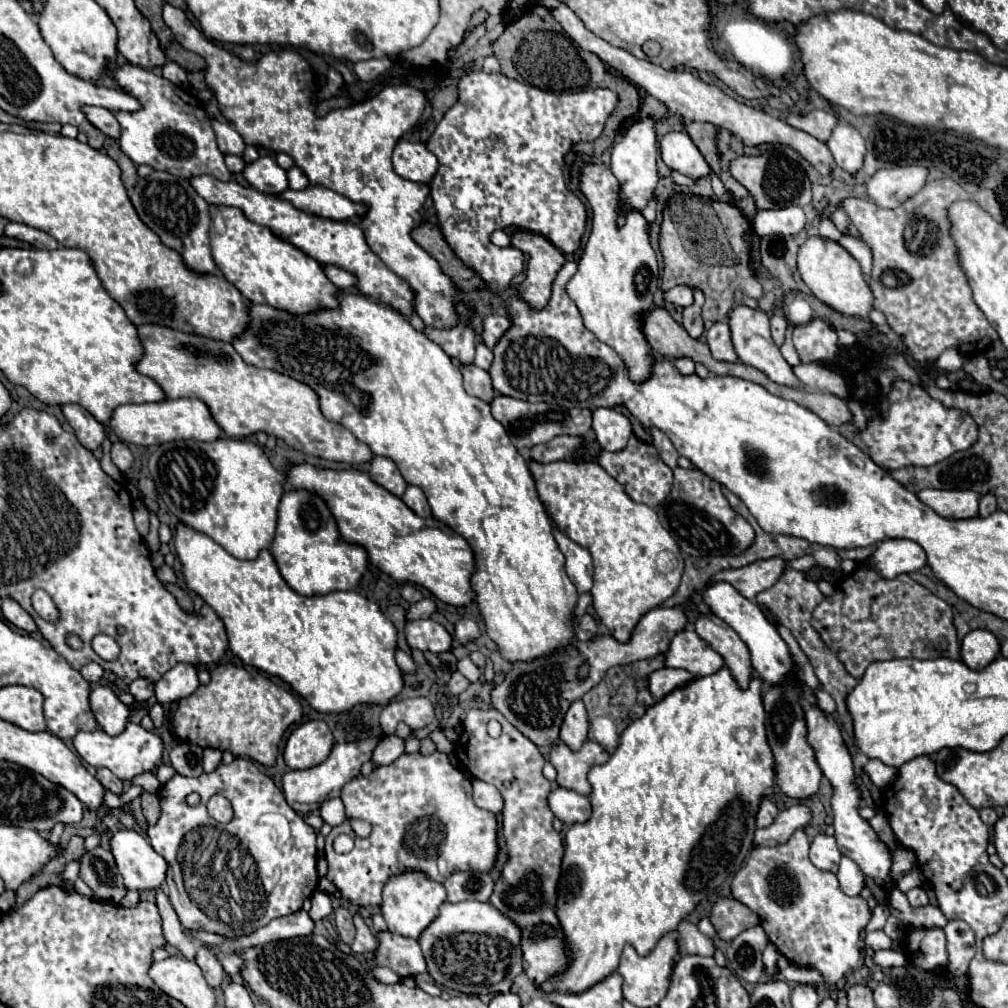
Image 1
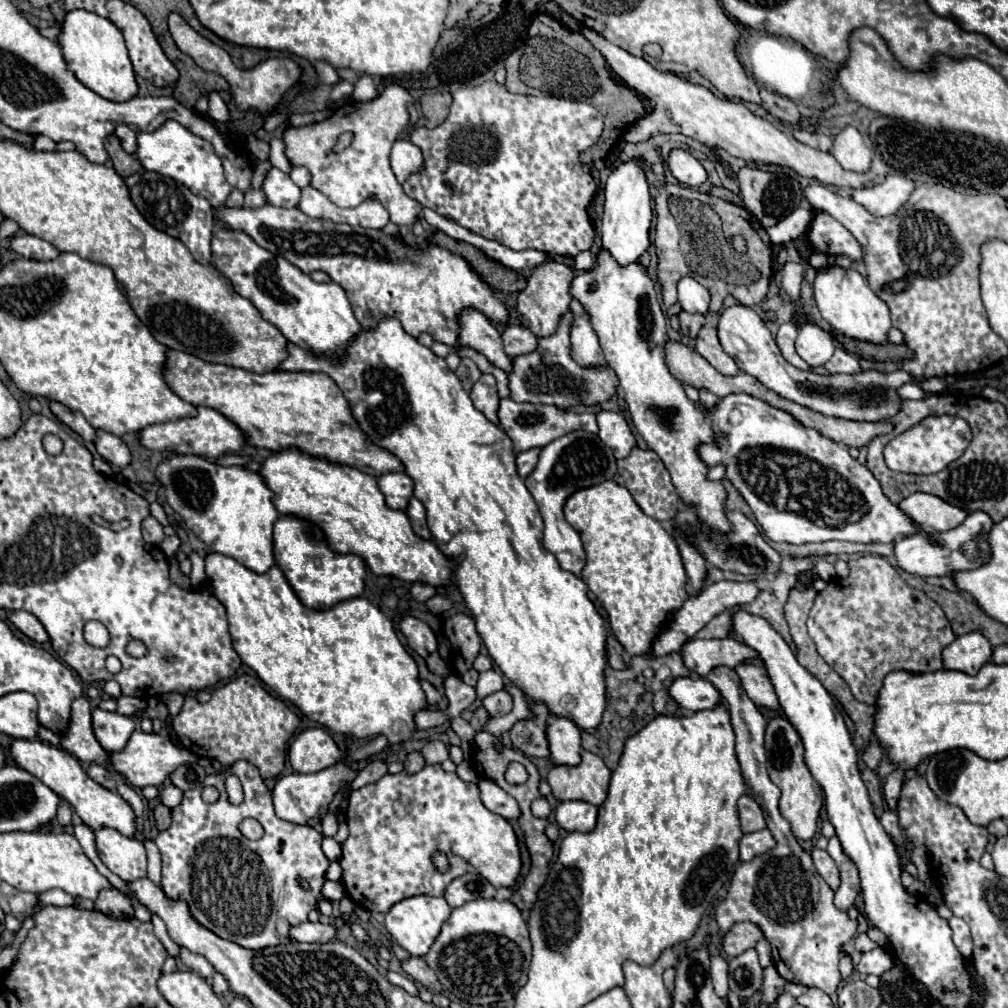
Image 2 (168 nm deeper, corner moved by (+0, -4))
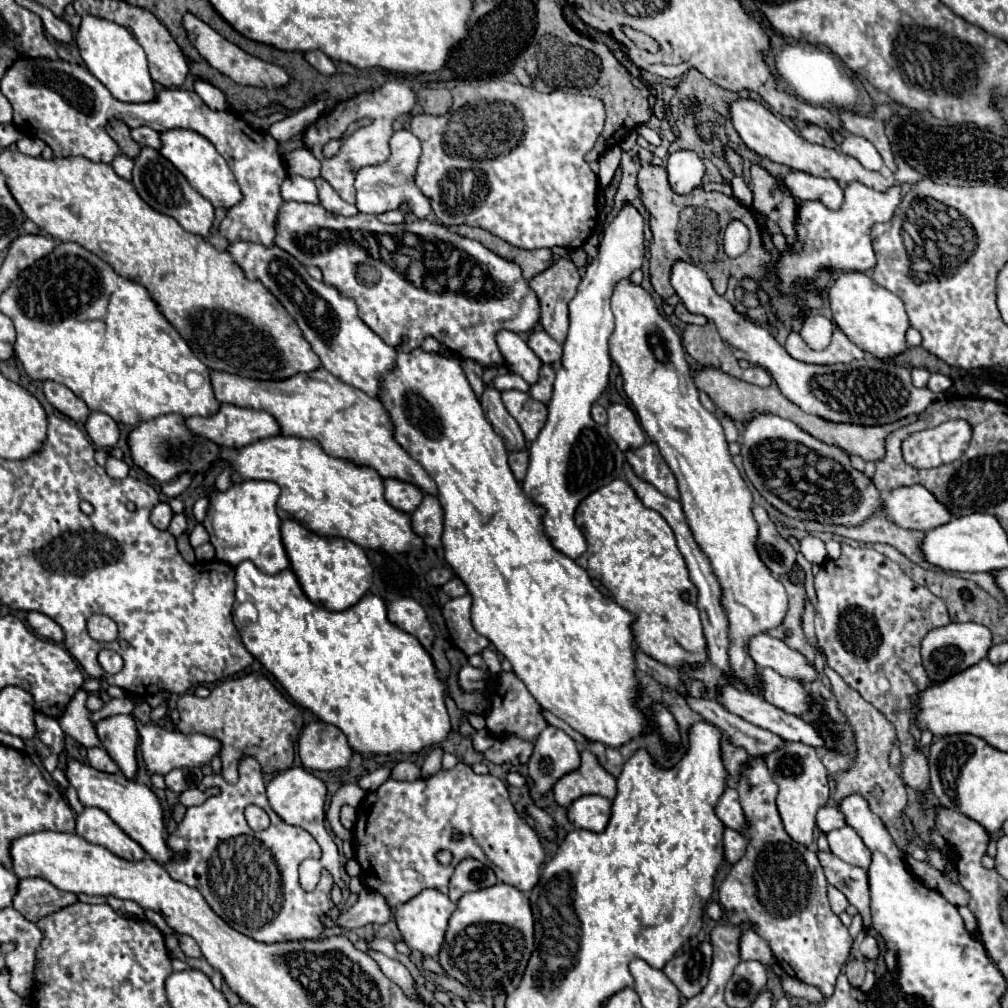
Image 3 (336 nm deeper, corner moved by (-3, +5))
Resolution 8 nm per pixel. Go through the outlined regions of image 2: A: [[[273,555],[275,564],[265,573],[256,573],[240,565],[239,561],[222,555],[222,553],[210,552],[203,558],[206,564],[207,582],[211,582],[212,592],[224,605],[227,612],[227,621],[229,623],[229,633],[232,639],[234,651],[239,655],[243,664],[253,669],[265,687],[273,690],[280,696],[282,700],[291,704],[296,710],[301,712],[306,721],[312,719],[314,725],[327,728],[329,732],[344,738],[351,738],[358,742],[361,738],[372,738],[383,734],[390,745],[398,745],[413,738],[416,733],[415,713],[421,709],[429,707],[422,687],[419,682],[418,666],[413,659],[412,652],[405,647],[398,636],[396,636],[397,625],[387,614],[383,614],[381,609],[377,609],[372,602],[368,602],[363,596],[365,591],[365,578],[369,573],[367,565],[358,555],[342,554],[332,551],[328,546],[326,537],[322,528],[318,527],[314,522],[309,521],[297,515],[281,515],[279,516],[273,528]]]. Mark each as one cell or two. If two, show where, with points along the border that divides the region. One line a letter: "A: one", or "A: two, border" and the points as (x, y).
A: two, border (274, 564), (281, 570), (293, 592), (311, 608), (328, 608), (340, 600), (362, 596)

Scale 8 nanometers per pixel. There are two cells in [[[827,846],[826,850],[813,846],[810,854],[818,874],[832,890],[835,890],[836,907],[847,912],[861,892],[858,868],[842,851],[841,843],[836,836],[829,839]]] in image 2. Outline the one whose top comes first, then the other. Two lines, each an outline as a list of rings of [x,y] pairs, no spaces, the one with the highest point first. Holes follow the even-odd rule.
[[[836,836],[829,839],[827,846],[825,851],[836,862],[840,877],[840,886],[835,889],[834,903],[838,909],[847,912],[861,892],[858,868],[854,861],[842,851],[841,843]]]
[[[813,846],[810,854],[816,870],[818,870],[818,874],[821,875],[824,882],[826,882],[832,890],[840,886],[840,877],[836,862],[832,860],[832,857],[828,855],[827,851]]]

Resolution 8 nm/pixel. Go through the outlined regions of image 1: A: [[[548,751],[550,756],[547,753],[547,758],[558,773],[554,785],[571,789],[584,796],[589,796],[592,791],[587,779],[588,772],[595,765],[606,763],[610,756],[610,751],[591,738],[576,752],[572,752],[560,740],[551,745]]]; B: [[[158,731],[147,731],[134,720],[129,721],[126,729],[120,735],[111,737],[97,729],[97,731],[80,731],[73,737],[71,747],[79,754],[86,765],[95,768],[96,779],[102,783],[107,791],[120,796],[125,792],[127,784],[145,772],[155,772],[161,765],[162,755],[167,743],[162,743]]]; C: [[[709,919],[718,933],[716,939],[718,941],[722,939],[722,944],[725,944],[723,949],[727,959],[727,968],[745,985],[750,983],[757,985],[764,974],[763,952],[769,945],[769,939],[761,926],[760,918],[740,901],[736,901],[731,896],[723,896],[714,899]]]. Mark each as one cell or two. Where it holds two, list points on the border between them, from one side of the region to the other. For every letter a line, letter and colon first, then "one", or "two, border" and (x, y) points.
A: one
B: two, border (96, 769), (100, 766), (109, 768), (126, 784)
C: two, border (760, 924), (758, 923), (755, 926), (746, 928), (725, 944)

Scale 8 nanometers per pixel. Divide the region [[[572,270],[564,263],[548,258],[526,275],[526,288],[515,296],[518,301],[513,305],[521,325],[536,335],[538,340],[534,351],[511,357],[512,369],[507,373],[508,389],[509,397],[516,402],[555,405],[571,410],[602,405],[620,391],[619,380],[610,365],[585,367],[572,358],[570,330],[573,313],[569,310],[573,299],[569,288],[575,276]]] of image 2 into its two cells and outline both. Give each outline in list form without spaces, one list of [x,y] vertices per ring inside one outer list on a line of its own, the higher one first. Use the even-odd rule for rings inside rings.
[[[548,258],[526,275],[526,288],[515,296],[518,301],[513,302],[513,305],[518,312],[521,325],[536,335],[536,338],[556,332],[560,316],[569,310],[573,299],[569,288],[575,276],[572,270],[573,268],[567,267],[564,263]]]
[[[567,310],[560,316],[556,332],[537,338],[538,345],[534,351],[511,357],[512,369],[507,373],[510,398],[520,403],[555,405],[560,409],[571,410],[602,405],[619,393],[619,380],[610,365],[585,367],[573,360],[570,339],[572,322],[573,313]]]

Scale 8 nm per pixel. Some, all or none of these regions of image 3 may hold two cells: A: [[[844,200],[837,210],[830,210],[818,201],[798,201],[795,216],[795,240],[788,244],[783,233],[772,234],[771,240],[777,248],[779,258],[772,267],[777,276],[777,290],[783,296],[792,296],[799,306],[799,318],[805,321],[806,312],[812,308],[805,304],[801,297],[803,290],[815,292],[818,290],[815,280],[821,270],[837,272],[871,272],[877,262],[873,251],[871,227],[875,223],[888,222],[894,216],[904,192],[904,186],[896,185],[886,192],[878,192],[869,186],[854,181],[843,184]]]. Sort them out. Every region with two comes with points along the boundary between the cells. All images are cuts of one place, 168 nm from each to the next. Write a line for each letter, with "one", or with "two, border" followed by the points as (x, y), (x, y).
A: one

